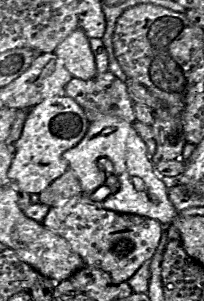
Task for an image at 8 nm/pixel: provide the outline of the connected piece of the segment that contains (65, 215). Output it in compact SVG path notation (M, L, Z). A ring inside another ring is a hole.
M85 193L50 207L42 224L64 238L72 250L83 259L85 266L102 269L117 282L129 280L145 262L150 261L158 247L164 228L155 219L105 209L102 201L93 200Z

